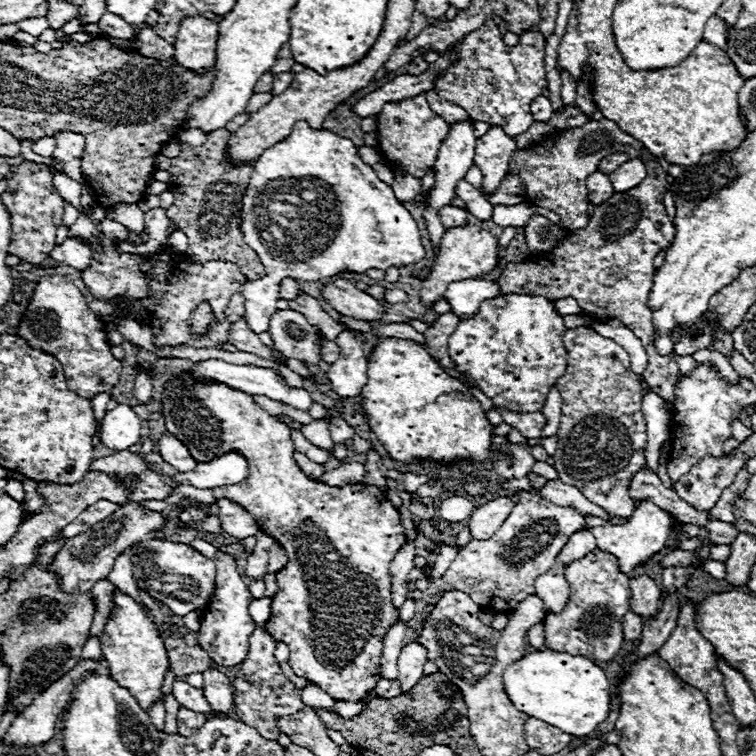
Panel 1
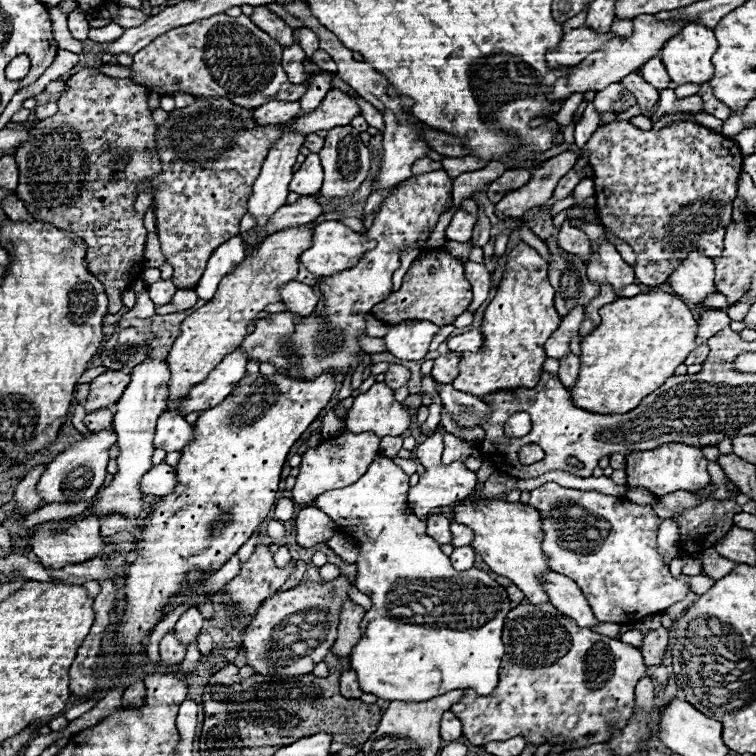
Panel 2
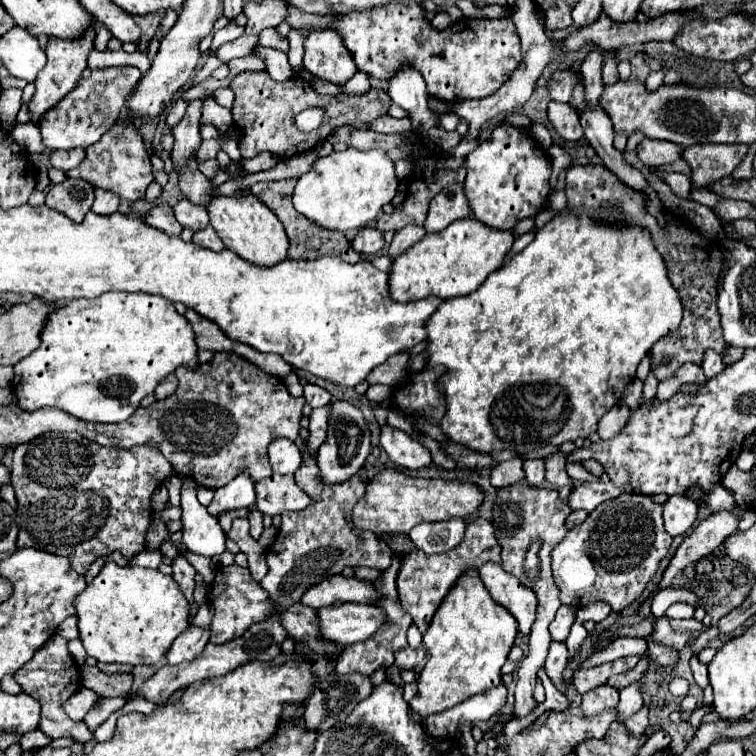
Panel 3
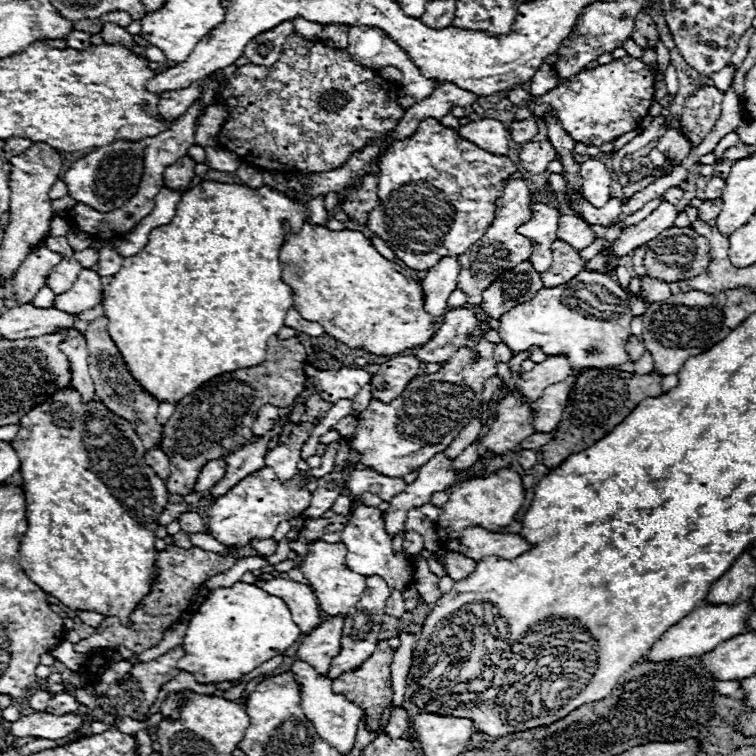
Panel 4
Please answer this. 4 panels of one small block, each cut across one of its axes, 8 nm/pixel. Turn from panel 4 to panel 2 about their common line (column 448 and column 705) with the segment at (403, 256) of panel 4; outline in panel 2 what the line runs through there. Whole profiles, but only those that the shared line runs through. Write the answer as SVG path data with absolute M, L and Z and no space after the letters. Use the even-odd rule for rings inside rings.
M612 122L596 130L584 148L570 144L568 150L588 156L594 168L598 218L606 230L634 248L634 270L640 284L660 286L676 268L676 262L662 262L672 256L700 252L702 256L716 258L722 254L726 226L732 218L732 202L736 198L736 182L742 172L742 154L734 140L694 122L672 122L660 130L640 130L630 122Z

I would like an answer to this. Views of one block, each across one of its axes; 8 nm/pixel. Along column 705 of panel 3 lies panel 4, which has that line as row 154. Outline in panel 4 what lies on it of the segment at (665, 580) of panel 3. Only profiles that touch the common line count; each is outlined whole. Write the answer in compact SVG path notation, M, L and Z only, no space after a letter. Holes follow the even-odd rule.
M548 140L528 142L520 150L520 164L522 164L522 168L526 168L532 174L544 172L548 168L548 164L556 158L558 158L558 154Z

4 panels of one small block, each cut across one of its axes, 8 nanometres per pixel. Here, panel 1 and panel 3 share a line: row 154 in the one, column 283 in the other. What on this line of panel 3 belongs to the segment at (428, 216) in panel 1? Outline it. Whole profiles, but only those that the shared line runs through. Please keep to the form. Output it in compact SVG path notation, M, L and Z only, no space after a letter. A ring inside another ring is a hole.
M288 438L274 440L268 446L268 458L270 458L272 470L280 472L280 474L294 474L302 464L302 456L300 456L296 444Z

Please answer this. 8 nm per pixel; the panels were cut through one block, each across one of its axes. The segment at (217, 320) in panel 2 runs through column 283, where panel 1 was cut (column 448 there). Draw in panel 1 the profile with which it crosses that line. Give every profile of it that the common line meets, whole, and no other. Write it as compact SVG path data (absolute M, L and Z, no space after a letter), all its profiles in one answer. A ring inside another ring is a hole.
M468 224L464 228L446 230L446 234L440 242L440 256L436 260L434 272L420 288L420 302L430 310L438 300L444 300L444 292L450 282L482 278L484 274L488 274L496 268L496 260L498 260L498 240L484 228Z

